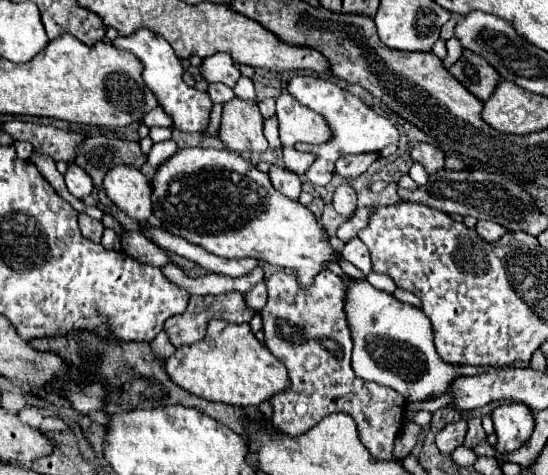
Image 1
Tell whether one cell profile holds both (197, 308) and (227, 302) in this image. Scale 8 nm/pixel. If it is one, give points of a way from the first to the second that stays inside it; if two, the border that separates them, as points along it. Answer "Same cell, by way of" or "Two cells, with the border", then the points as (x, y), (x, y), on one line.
Same cell, by way of (212, 308)

